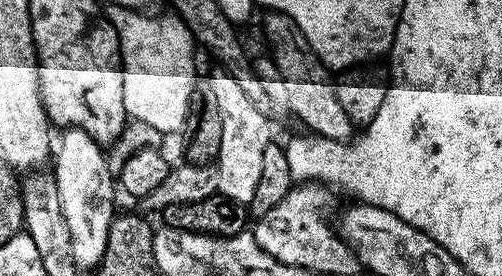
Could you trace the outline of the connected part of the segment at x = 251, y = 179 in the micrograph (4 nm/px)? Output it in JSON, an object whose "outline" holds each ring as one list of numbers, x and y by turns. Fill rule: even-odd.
{"outline":[[215,71,215,74,210,74,209,80,217,99,217,108,221,111,221,151,215,169,219,193,248,206,256,193,257,183,260,182,265,147,273,141,271,125,267,122,268,114,255,106,253,99,245,95,237,79,233,79,228,73]]}

